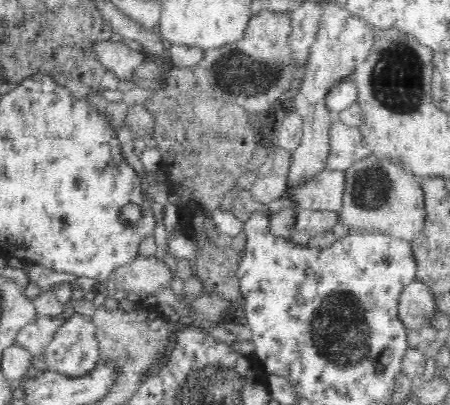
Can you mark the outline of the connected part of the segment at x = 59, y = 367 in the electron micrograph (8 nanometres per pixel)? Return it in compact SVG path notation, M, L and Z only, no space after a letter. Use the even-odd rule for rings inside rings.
M69 312L45 348L46 370L66 378L86 378L101 362L96 327L88 315Z

